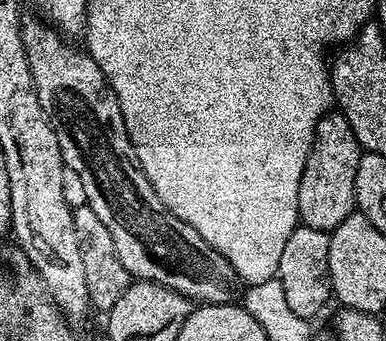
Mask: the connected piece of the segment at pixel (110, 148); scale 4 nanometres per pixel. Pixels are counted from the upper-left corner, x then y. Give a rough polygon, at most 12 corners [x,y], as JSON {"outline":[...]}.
{"outline":[[46,20],[23,42],[64,166],[121,263],[192,303],[235,268],[157,199],[113,87]]}

